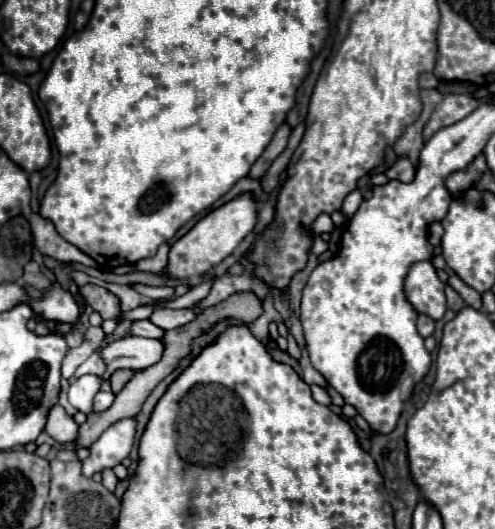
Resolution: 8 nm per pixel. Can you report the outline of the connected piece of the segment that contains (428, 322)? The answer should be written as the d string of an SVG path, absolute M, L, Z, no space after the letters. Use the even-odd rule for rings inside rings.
M419 315L419 319L417 319L419 335L421 337L429 337L433 333L433 329L435 329L435 321L431 317L427 317L427 315Z

